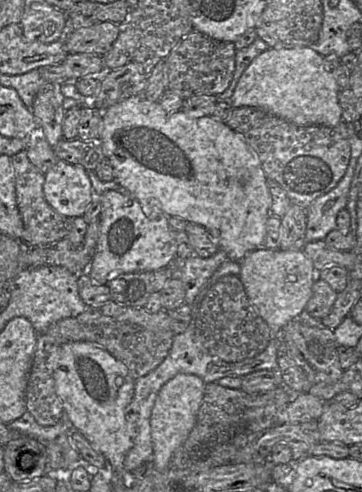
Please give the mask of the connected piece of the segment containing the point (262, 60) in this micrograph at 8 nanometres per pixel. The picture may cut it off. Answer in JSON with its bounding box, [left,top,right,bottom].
[230,46,342,127]

